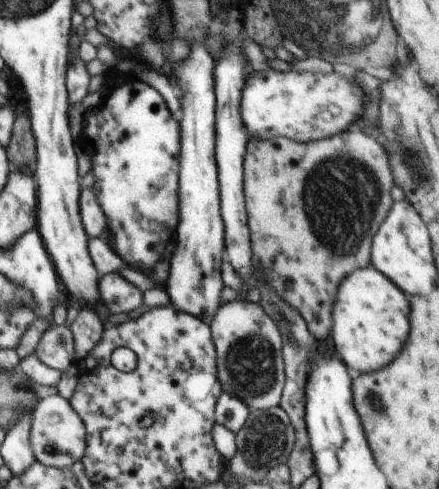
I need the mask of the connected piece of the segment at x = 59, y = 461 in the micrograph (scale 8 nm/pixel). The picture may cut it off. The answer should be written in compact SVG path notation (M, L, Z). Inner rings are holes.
M48 396L38 400L31 411L30 446L37 462L55 468L71 468L81 460L86 449L86 430L80 416L62 396Z

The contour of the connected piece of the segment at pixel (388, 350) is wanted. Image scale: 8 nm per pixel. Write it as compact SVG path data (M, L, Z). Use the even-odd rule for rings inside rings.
M372 266L350 272L336 290L330 342L344 364L358 372L376 372L394 360L410 332L410 302Z

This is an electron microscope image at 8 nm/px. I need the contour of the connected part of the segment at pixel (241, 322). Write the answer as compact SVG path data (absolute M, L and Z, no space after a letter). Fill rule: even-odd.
M232 300L218 308L209 322L211 338L216 350L218 380L222 393L240 398L248 410L279 407L285 382L282 358L282 336L274 320L262 310L260 303Z

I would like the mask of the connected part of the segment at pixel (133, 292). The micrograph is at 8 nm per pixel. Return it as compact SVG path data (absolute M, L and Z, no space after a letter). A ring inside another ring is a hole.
M119 272L106 274L99 279L100 300L112 315L130 313L144 304L142 291Z

